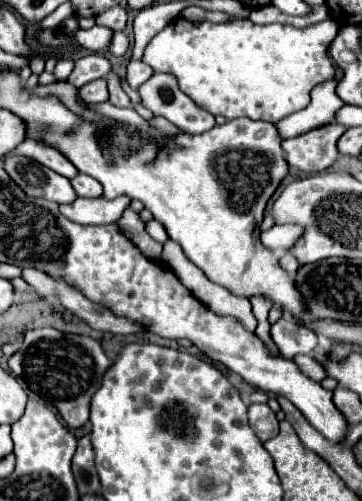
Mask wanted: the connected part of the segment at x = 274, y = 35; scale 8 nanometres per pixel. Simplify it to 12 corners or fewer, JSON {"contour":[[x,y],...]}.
{"contour":[[334,19],[190,23],[148,43],[212,115],[276,123],[334,79]]}

